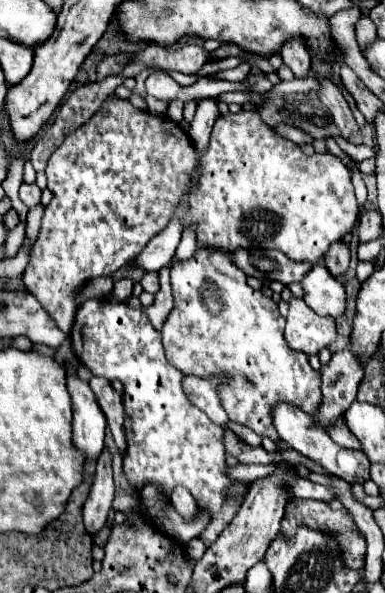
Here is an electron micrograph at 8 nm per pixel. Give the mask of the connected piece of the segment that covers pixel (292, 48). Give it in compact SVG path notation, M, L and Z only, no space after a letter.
M303 37L287 39L281 47L281 57L283 57L283 63L291 67L295 77L305 77L309 73L311 57L309 57L309 51L307 51Z

